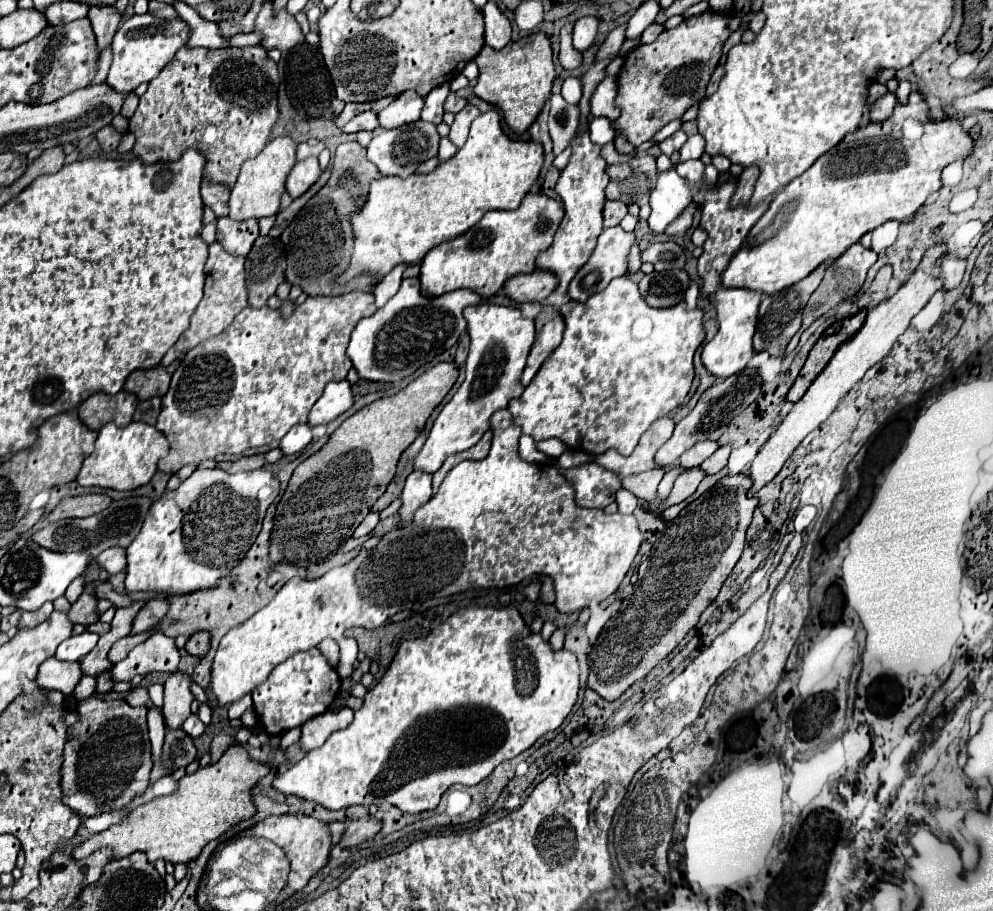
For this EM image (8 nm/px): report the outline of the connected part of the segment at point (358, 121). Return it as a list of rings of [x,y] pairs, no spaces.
[[[367,111],[367,113],[361,113],[357,117],[353,117],[345,127],[343,127],[343,133],[357,133],[357,131],[373,131],[379,127],[379,121],[377,121],[377,115],[373,111]]]

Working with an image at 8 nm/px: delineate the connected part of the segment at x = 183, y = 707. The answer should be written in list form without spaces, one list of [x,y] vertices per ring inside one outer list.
[[[173,673],[165,681],[165,703],[163,703],[163,717],[165,725],[171,729],[177,729],[183,725],[183,721],[191,715],[191,703],[193,703],[193,693],[191,693],[191,675],[185,673]]]

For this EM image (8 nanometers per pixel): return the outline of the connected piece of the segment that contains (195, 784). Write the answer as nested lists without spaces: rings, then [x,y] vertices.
[[[233,745],[217,763],[197,769],[193,775],[185,775],[177,793],[167,797],[155,797],[139,805],[123,823],[89,837],[81,847],[73,851],[73,857],[89,857],[99,847],[109,845],[115,859],[127,857],[135,851],[143,851],[147,853],[147,859],[151,859],[151,863],[155,863],[157,859],[165,859],[171,863],[189,863],[201,855],[203,847],[209,841],[221,837],[233,825],[251,819],[257,813],[251,789],[267,773],[267,763],[253,761],[245,747]]]

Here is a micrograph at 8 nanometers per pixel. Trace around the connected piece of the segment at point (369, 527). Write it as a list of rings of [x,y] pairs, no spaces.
[[[370,512],[354,531],[353,537],[359,538],[369,534],[378,524],[379,513]]]

